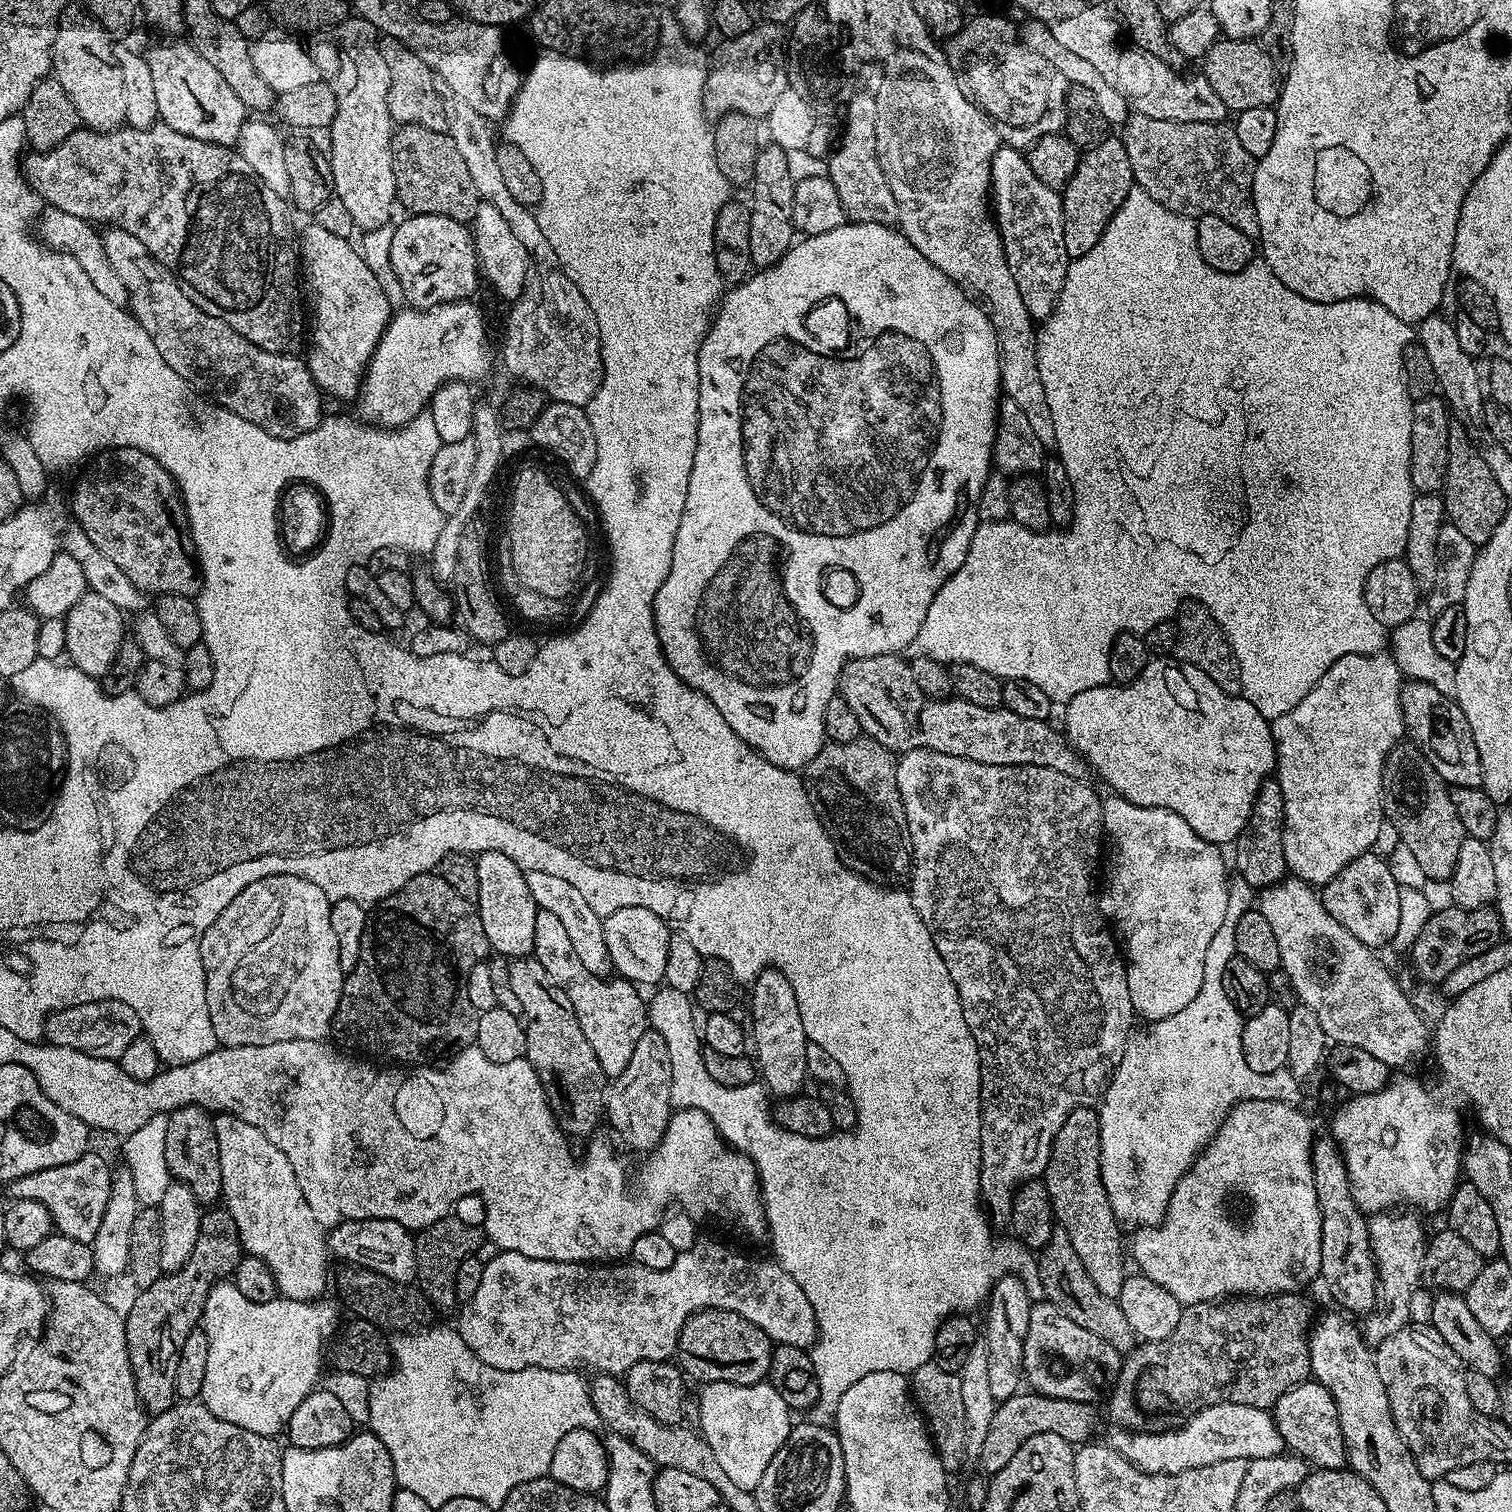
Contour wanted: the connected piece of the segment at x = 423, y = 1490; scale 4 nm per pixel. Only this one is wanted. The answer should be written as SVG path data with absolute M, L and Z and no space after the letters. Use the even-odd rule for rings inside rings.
M424 1326L419 1330L409 1330L397 1335L391 1341L394 1371L371 1381L369 1386L369 1420L366 1424L370 1431L380 1439L382 1446L386 1446L386 1450L390 1454L390 1462L394 1466L397 1485L406 1490L414 1490L414 1494L418 1494L418 1498L426 1498L426 1502L430 1502L430 1506L434 1510L440 1509L450 1498L478 1498L478 1502L486 1502L486 1506L498 1510L502 1506L506 1494L510 1494L510 1490L531 1480L537 1480L538 1477L549 1471L555 1447L558 1446L564 1435L569 1434L575 1428L596 1430L601 1427L602 1421L592 1401L589 1383L586 1380L584 1382L583 1378L579 1376L581 1374L579 1371L559 1372L545 1368L498 1370L494 1366L486 1366L486 1362L482 1362L482 1358L478 1358L474 1354L474 1350L470 1350L470 1346L466 1346L466 1342L462 1342L455 1327L432 1327Z

